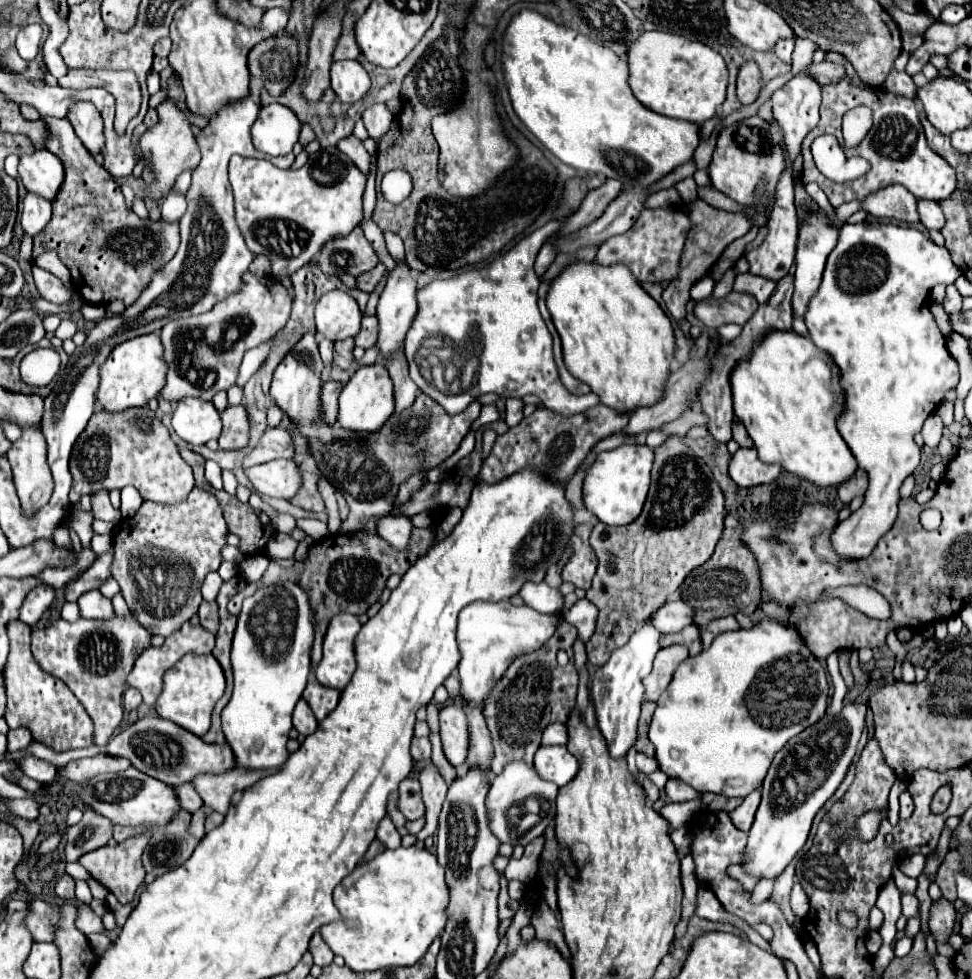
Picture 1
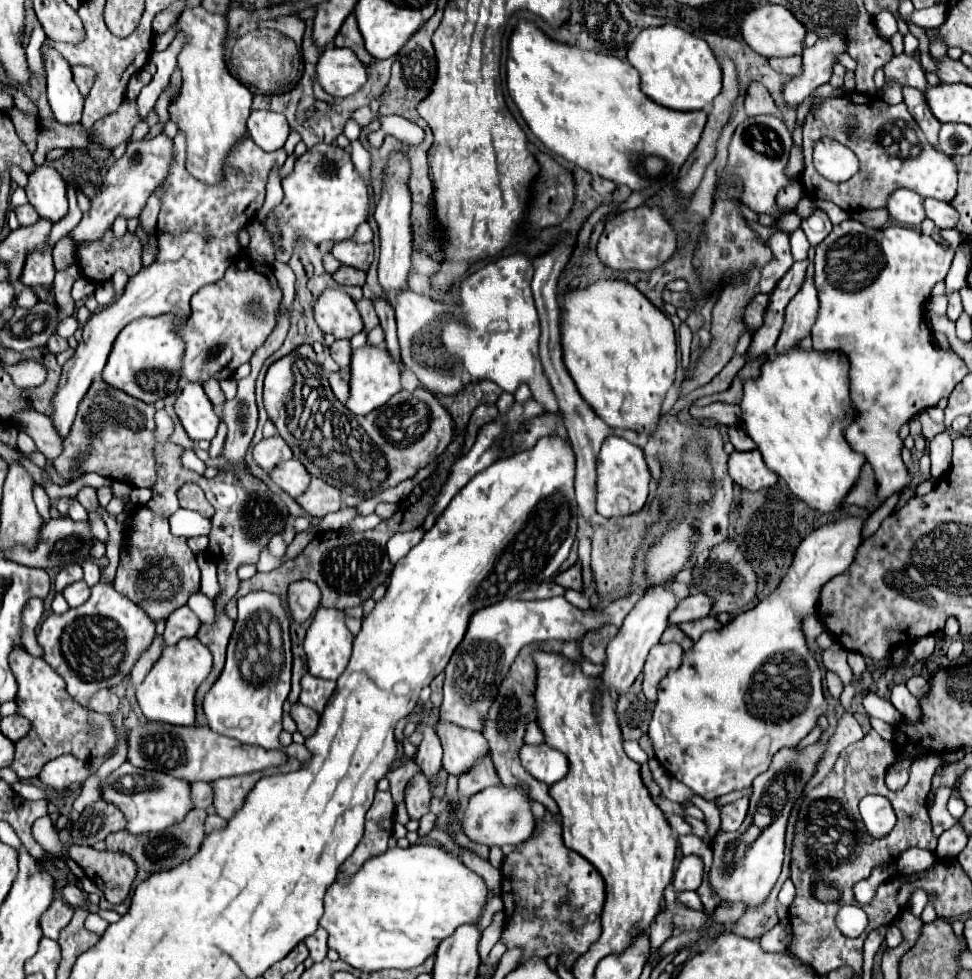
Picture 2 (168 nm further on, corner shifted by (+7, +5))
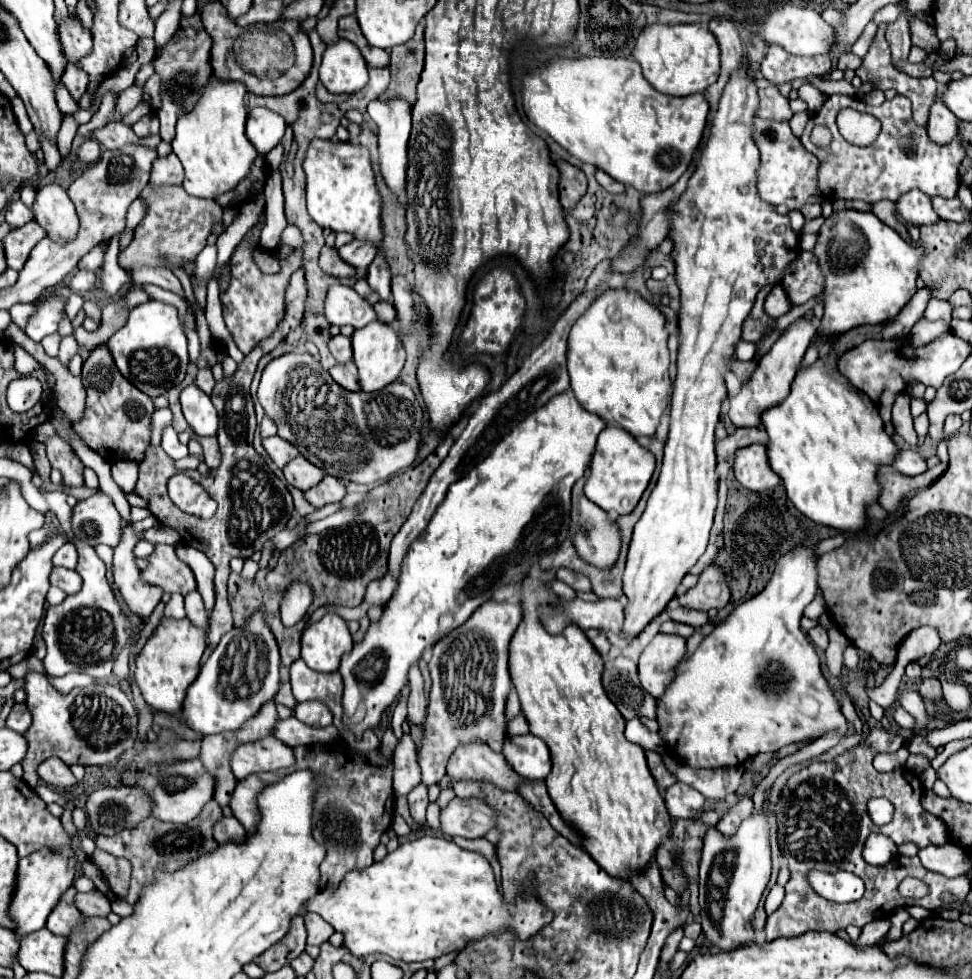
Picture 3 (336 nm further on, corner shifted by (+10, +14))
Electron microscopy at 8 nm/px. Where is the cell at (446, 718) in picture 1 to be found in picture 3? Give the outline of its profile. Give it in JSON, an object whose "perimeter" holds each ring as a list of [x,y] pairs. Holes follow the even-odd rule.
{"perimeter":[[[479,739],[463,743],[453,751],[447,763],[447,773],[453,781],[485,779],[507,791],[515,791],[521,781],[521,777],[509,769],[505,757]]]}

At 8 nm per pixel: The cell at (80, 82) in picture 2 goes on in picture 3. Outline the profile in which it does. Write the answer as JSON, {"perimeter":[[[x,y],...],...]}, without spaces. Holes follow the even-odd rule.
{"perimeter":[[[69,61],[67,67],[65,67],[65,73],[63,73],[61,81],[67,87],[67,91],[71,93],[71,97],[75,101],[79,101],[87,89],[89,76],[75,61]]]}

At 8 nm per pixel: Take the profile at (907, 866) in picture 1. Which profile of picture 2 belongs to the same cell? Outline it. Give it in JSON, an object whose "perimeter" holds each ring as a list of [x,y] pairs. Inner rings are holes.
{"perimeter":[[[910,848],[898,858],[898,870],[900,874],[912,874],[912,872],[922,872],[938,864],[938,858],[930,850],[920,850],[920,848]]]}

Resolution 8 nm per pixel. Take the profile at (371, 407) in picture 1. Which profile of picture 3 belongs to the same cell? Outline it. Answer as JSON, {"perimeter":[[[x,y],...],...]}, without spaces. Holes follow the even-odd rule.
{"perimeter":[[[371,321],[363,329],[355,329],[351,341],[353,341],[353,361],[359,369],[361,391],[365,391],[365,393],[379,391],[399,377],[403,363],[405,363],[405,349],[397,339],[395,329],[391,329],[389,325],[383,325],[379,321]]]}

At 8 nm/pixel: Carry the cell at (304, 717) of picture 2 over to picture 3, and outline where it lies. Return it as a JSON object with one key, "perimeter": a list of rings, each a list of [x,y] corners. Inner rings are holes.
{"perimeter":[[[319,701],[297,703],[293,713],[299,721],[303,721],[305,725],[311,725],[311,727],[327,727],[327,725],[331,725],[331,719],[333,719],[329,709],[325,709],[325,705],[321,705]]]}

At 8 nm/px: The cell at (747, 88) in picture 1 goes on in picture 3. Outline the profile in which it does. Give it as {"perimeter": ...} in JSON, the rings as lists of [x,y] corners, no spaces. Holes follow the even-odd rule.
{"perimeter":[[[775,85],[759,89],[757,115],[763,119],[777,119],[777,121],[789,121],[793,117],[789,109],[789,99],[783,97]]]}

